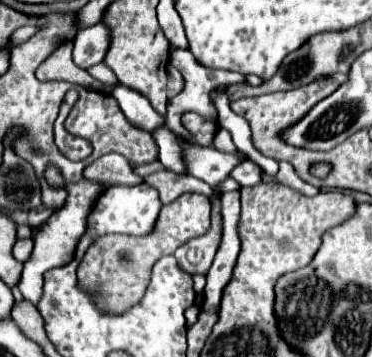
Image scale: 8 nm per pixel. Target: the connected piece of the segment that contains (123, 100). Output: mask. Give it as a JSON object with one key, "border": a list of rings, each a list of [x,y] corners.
{"border":[[[118,86],[112,96],[118,100],[124,116],[130,120],[132,118],[132,124],[138,126],[138,128],[144,128],[148,132],[152,132],[156,126],[162,126],[164,124],[164,116],[158,114],[146,96],[142,96],[140,92],[132,90],[132,88],[126,88],[126,86]]]}

